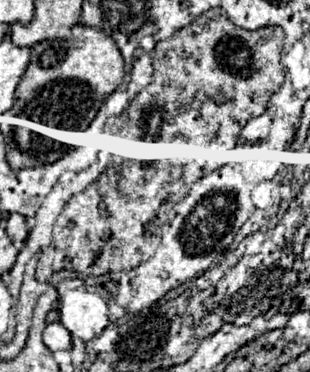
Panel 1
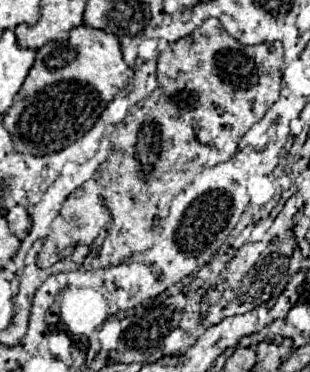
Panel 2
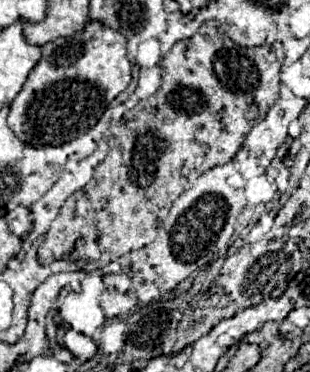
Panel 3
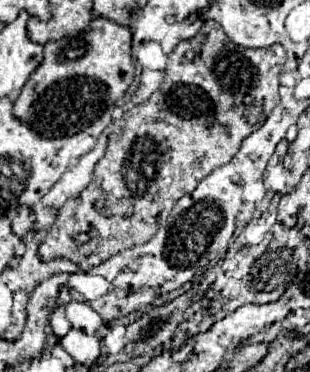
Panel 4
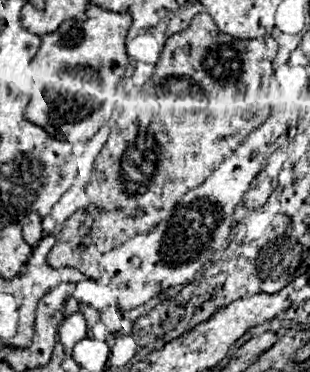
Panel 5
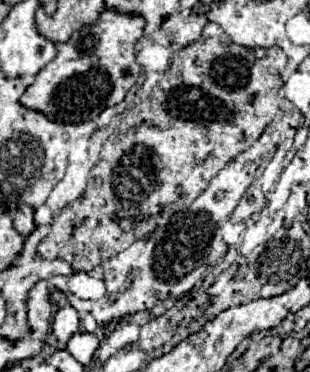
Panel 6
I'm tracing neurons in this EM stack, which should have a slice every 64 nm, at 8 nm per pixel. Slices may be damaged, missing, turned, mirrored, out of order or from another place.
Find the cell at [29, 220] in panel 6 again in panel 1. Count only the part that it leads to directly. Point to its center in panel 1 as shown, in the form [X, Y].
[16, 226]

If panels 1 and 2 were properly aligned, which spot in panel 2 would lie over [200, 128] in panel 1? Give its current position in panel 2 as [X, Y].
[200, 133]

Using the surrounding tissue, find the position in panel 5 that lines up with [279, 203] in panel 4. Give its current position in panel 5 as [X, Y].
[281, 196]

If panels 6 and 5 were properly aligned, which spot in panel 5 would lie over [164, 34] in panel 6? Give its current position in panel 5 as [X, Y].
[155, 25]

